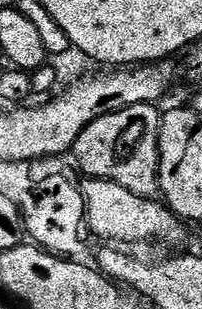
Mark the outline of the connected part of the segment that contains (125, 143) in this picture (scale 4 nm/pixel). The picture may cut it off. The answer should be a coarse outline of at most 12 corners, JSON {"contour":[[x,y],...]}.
{"contour":[[162,109],[95,118],[72,159],[131,194],[161,191]]}

